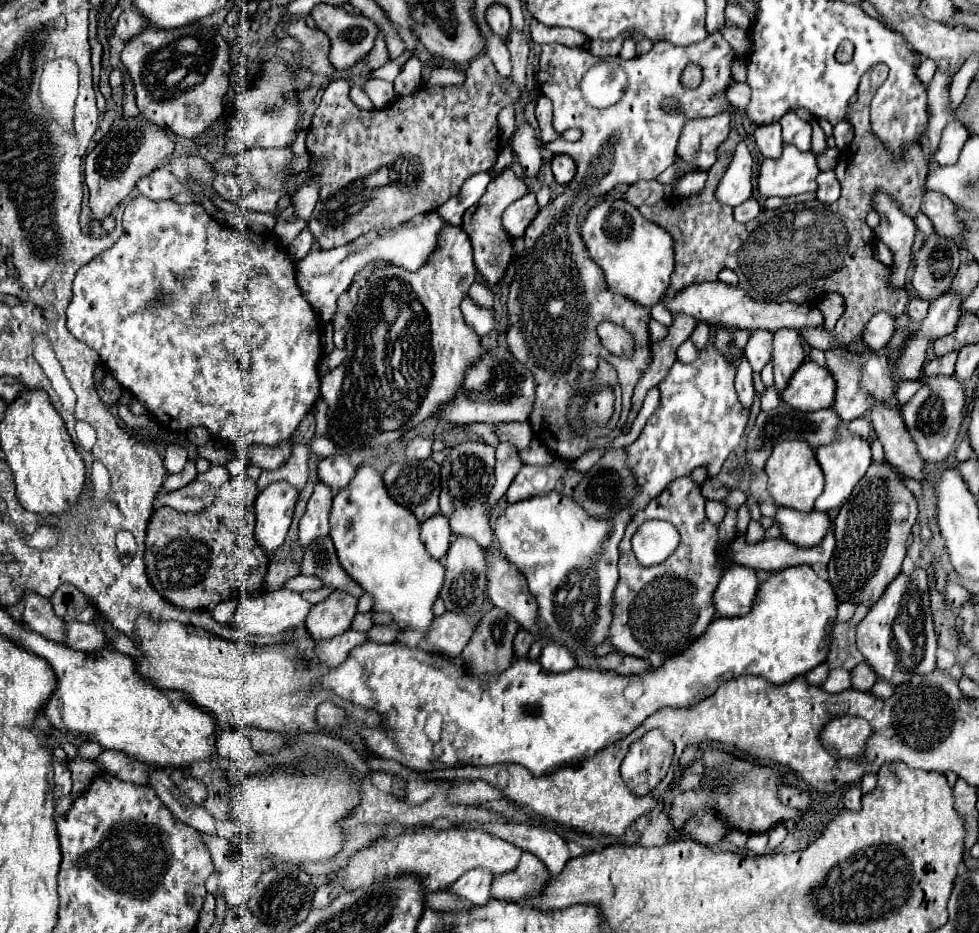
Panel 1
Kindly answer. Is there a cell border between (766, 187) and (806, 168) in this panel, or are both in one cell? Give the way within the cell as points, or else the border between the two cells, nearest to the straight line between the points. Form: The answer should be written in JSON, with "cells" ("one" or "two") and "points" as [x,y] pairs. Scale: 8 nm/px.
{"cells":"one","points":[[786,175]]}

